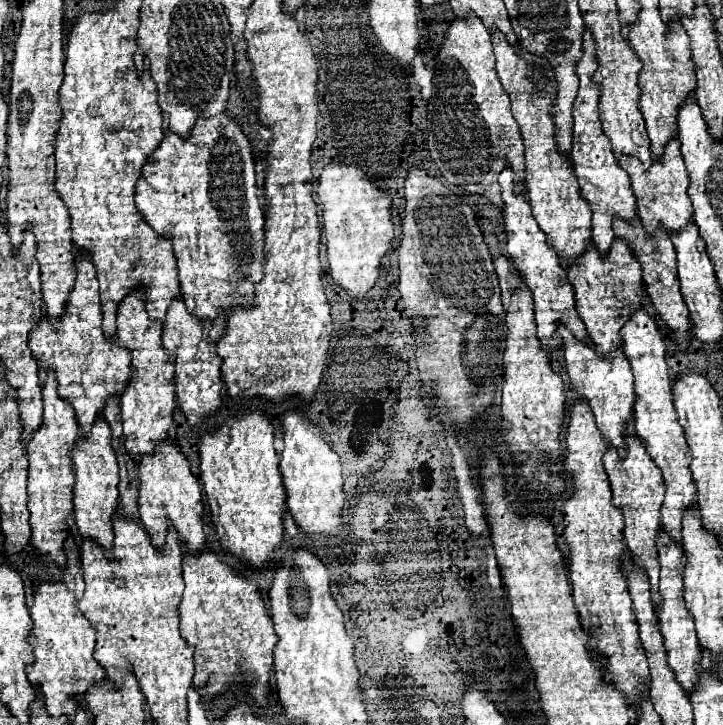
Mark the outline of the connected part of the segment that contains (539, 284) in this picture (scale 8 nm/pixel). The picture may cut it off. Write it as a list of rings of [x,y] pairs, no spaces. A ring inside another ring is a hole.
[[[505,169],[499,175],[499,185],[503,191],[503,201],[505,201],[503,217],[505,217],[505,231],[507,231],[507,253],[513,259],[515,269],[519,271],[519,275],[523,277],[525,285],[529,287],[531,295],[533,295],[537,337],[543,343],[543,349],[551,355],[553,351],[557,351],[561,347],[561,341],[553,339],[559,323],[565,325],[567,329],[571,329],[571,333],[577,339],[581,339],[585,345],[591,345],[587,329],[575,309],[575,295],[573,295],[573,287],[567,279],[567,271],[563,267],[559,267],[559,259],[557,259],[555,251],[551,251],[551,247],[547,247],[547,237],[539,229],[537,221],[533,219],[531,207],[529,207],[525,195],[513,193],[513,171],[511,169]]]

